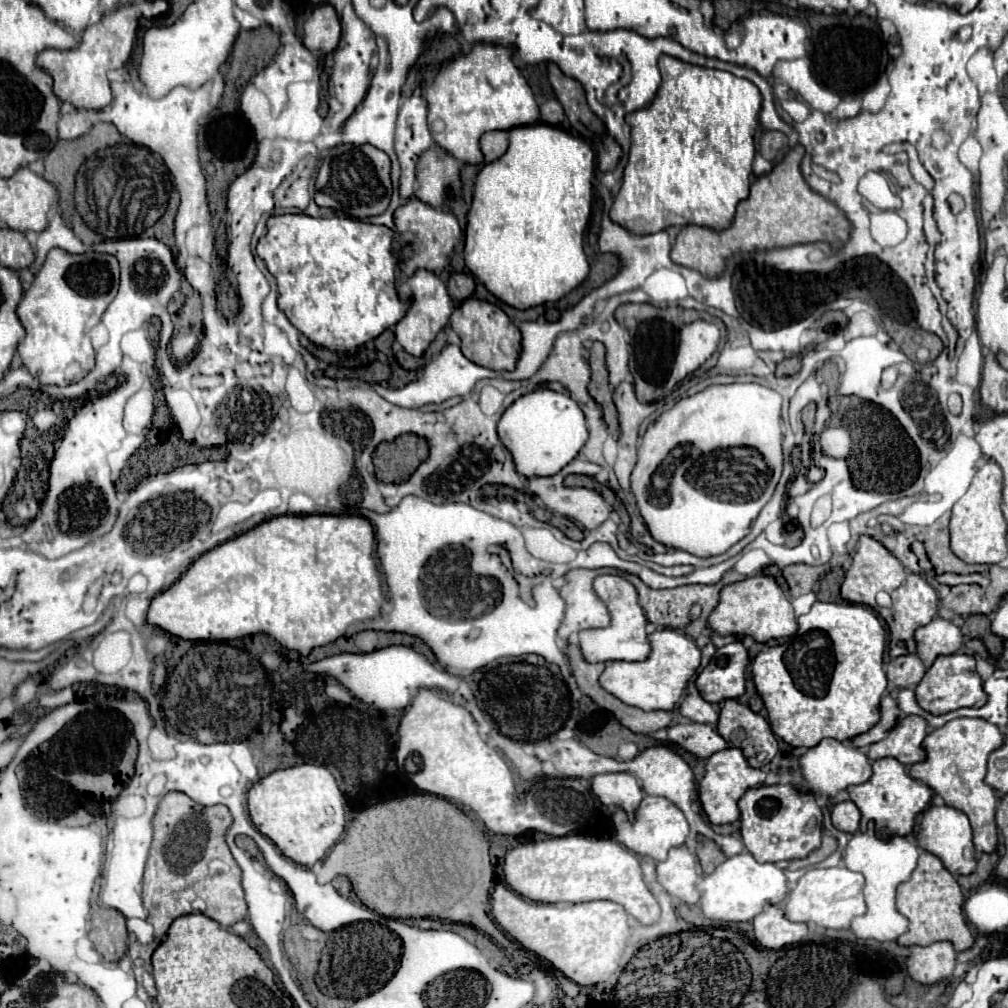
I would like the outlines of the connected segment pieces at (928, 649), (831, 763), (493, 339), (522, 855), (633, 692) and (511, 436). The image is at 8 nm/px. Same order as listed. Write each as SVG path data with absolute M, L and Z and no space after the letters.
M937 616L927 626L921 626L915 632L915 640L917 656L923 660L925 668L929 668L937 656L955 654L963 644L963 634L957 624Z
M825 738L815 748L809 748L807 754L803 754L799 758L799 764L801 764L801 774L809 784L809 792L821 794L825 798L833 798L837 792L841 792L853 784L867 782L873 774L871 760L867 758L867 754L863 754L859 748L853 748L845 742L831 740L831 738Z
M467 298L463 304L459 304L451 314L451 326L461 336L461 352L475 364L491 368L491 370L515 370L517 360L521 356L521 332L519 328L509 320L509 316L477 298Z
M569 834L521 842L507 852L503 878L515 892L535 902L611 900L621 904L641 924L655 924L659 920L659 904L643 882L637 856L617 840Z
M663 628L649 634L649 642L653 646L651 654L643 662L613 662L605 668L599 682L601 686L619 698L621 702L641 708L641 710L673 710L681 700L689 678L697 672L701 654L697 644L687 638L683 632Z
M537 390L521 396L503 412L497 432L513 456L515 470L527 478L557 474L579 454L587 440L585 416L577 402L569 394L553 390Z

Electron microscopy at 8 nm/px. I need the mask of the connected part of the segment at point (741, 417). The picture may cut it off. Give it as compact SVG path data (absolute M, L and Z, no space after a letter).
M727 384L727 386L709 386L703 392L697 392L695 396L683 398L679 400L671 410L663 412L645 432L643 436L643 444L637 456L637 466L631 474L631 490L635 494L637 500L637 508L651 532L651 536L665 544L667 548L677 548L677 550L685 550L689 554L697 554L701 558L709 558L709 556L717 556L723 554L725 550L729 550L733 544L737 544L743 536L749 534L751 524L755 522L757 514L761 512L761 508L769 502L769 498L773 496L773 490L779 482L781 476L781 468L783 468L783 454L781 454L781 396L761 384Z

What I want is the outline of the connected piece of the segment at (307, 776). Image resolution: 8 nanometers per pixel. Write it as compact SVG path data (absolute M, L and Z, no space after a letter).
M315 764L275 770L249 790L249 812L257 830L273 840L287 858L309 868L321 860L341 836L345 828L343 806L345 798L331 772Z

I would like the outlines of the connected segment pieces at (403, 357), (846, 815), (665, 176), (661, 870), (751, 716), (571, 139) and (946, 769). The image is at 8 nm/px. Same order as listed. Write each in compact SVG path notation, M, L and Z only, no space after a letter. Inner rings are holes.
M405 350L395 352L395 356L397 356L397 362L407 370L417 370L417 368L419 368L419 364L423 364L423 360L418 360L415 356L407 354Z
M847 800L847 802L841 802L841 804L835 804L833 810L831 810L831 818L833 818L833 826L841 832L857 832L859 830L859 808Z
M671 56L659 58L659 70L663 82L651 106L625 118L631 126L631 152L621 190L611 208L611 220L637 236L687 224L723 230L733 222L737 202L749 196L761 92L753 82L731 72L693 66Z
M685 846L673 848L665 862L657 864L659 884L675 898L685 904L699 902L699 860Z
M737 700L723 702L717 730L731 748L743 750L753 768L763 768L779 752L777 738L773 736L767 720ZM759 752L767 752L765 762L757 760Z
M547 124L509 130L507 152L495 162L485 164L477 174L463 250L463 260L471 274L475 274L501 302L519 310L559 300L577 288L589 274L583 234L591 214L593 174L595 154L585 140Z
M955 718L945 726L933 730L923 748L927 752L927 760L913 764L909 774L915 780L931 786L935 794L939 794L947 806L957 808L967 814L971 828L973 828L973 844L977 852L991 854L997 850L999 832L995 824L995 808L997 798L995 790L989 788L983 778L987 772L987 758L993 750L1003 746L1003 734L995 724L989 724L983 718Z

